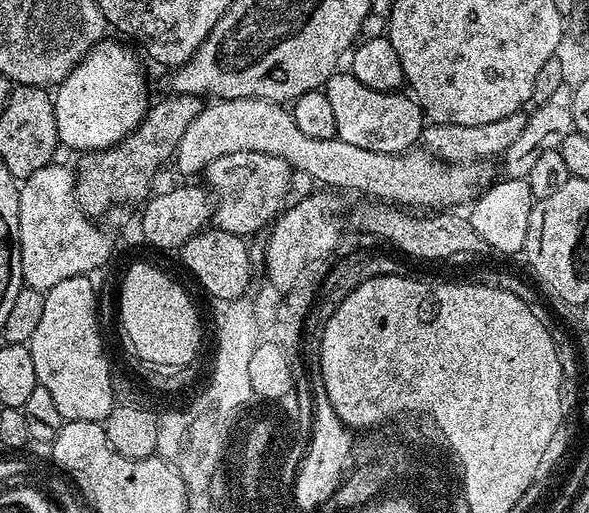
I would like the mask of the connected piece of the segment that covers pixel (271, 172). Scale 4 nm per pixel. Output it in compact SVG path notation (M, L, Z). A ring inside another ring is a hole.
M232 152L206 163L205 189L210 189L212 222L224 232L247 236L275 217L274 205L286 196L290 186L291 169L287 162L264 152Z

